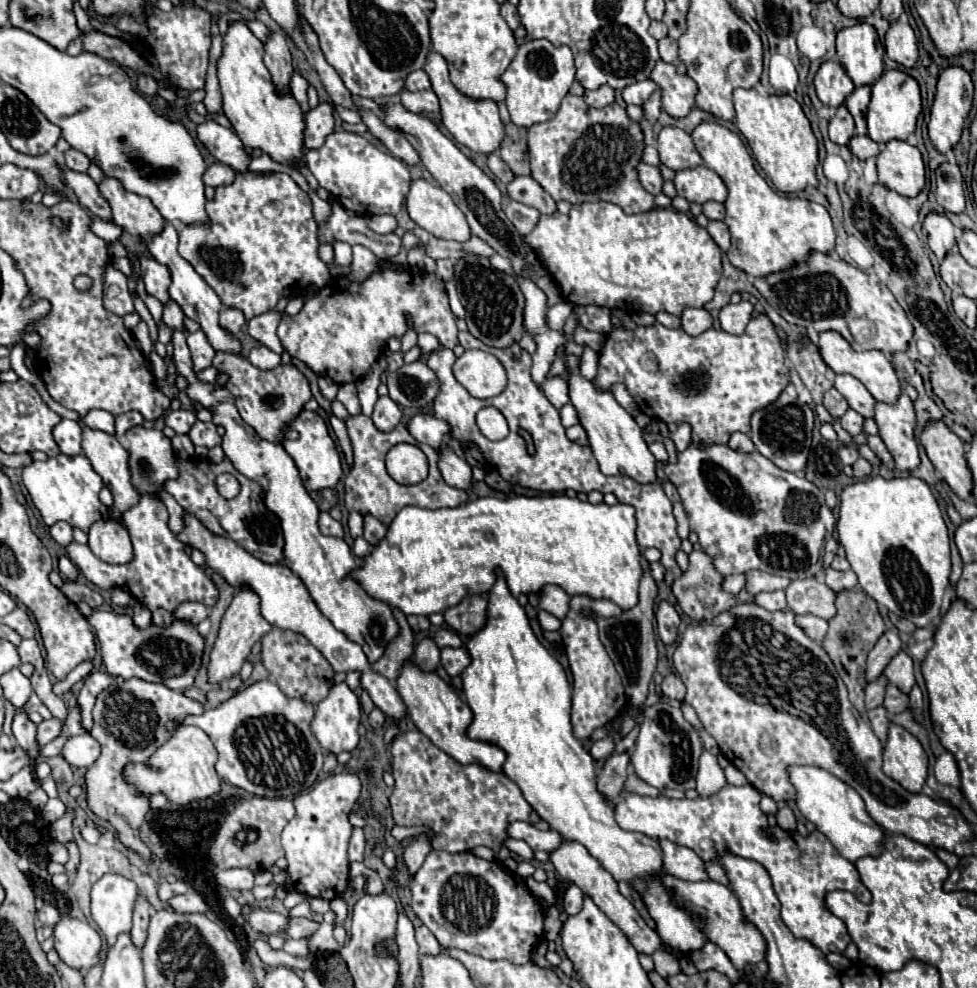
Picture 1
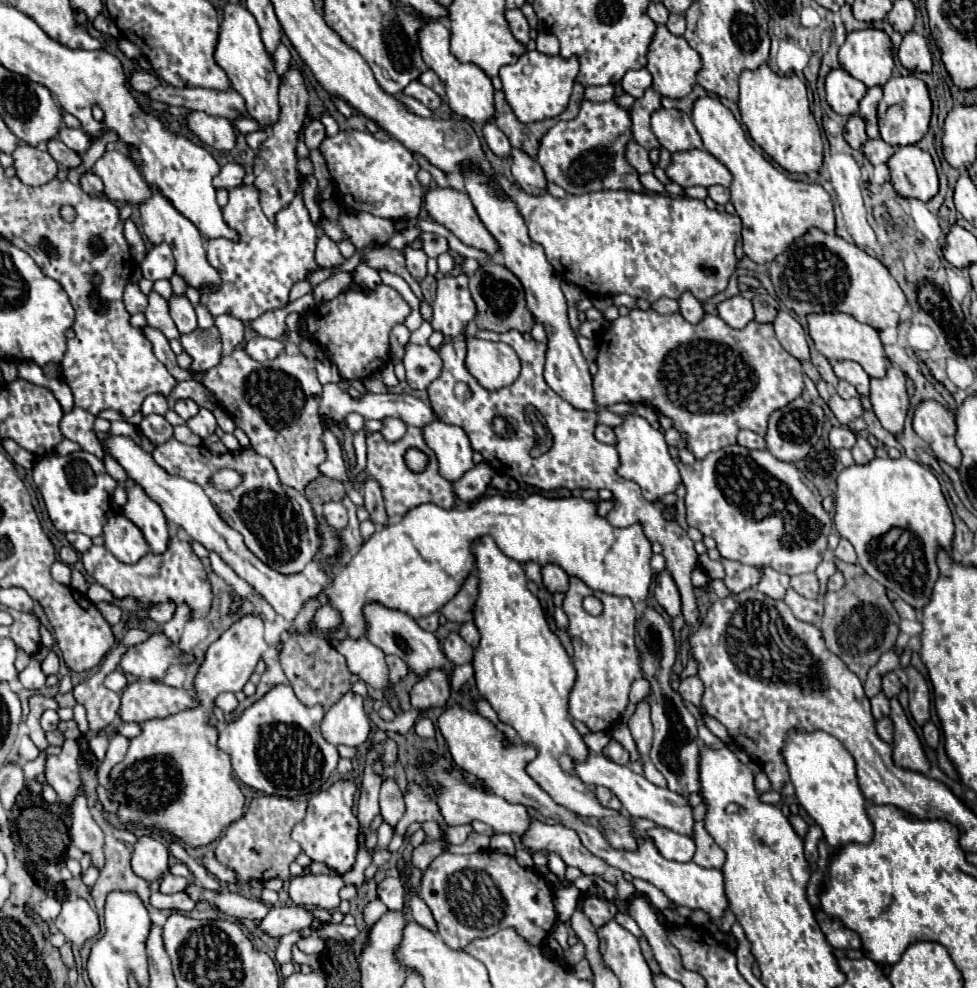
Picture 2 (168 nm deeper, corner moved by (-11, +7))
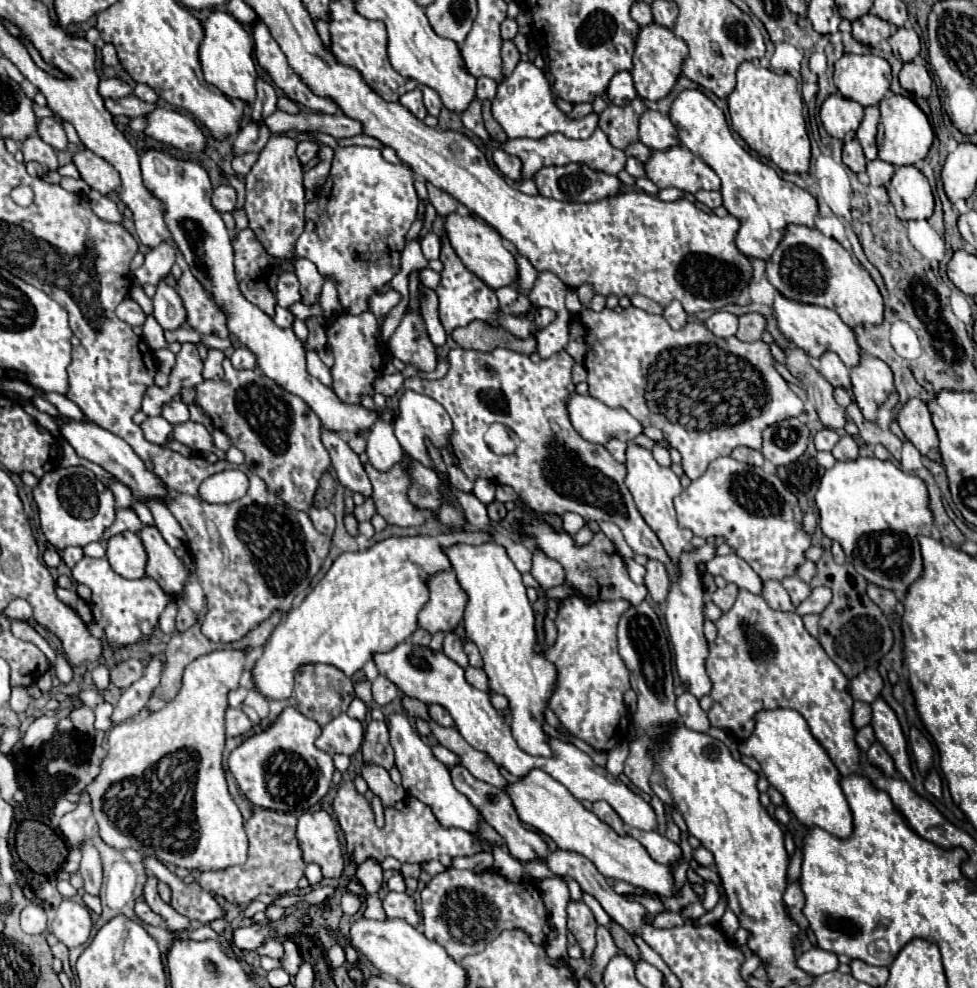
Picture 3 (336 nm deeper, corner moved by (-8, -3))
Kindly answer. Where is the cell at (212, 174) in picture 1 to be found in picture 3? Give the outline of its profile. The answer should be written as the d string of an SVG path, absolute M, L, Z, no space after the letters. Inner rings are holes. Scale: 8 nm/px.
M219 185L215 191L213 191L213 199L211 199L213 207L223 213L223 211L233 211L235 205L237 205L237 193L231 185Z

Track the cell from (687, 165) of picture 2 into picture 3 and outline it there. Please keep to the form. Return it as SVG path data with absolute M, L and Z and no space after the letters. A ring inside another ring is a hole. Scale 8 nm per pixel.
M671 147L667 151L653 151L653 157L645 163L647 177L659 187L677 187L687 193L701 189L719 189L721 179L717 173L693 155L687 147Z

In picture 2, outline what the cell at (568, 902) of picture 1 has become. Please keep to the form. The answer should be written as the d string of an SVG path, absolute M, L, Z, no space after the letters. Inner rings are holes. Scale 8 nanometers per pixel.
M586 895L582 901L582 911L590 917L594 927L604 927L608 921L612 921L612 913L610 913L608 905L598 897Z

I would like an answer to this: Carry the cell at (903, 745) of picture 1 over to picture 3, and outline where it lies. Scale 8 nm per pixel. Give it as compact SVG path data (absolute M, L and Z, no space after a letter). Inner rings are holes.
M877 697L877 701L871 705L873 707L873 719L871 725L875 729L877 741L889 751L889 755L895 761L895 769L909 781L913 783L913 771L911 771L911 761L907 753L907 741L901 731L901 725L897 721L895 711L885 703L885 699Z

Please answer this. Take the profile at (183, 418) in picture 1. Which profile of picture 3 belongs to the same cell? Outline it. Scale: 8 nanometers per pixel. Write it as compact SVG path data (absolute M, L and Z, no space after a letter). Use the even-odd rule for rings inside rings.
M171 401L169 405L165 405L161 415L163 415L171 425L177 425L177 423L185 423L185 421L189 421L187 405L181 403L181 401Z

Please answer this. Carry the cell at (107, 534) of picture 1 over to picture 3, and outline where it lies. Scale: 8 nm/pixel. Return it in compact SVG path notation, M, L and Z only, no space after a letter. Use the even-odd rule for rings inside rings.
M123 531L107 541L107 561L115 573L125 579L139 579L145 575L147 553L137 533Z

